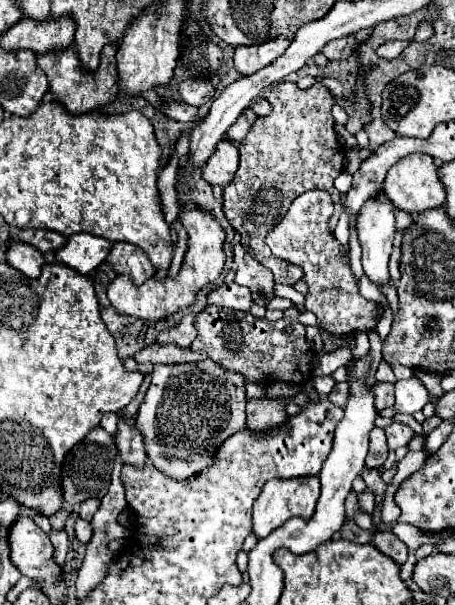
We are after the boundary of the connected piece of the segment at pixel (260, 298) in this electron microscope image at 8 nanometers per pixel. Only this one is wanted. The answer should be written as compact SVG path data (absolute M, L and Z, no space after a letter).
M238 245L234 249L234 263L236 263L234 283L248 287L254 297L254 303L264 307L274 297L274 293L272 293L274 279L272 279L270 269L266 269L256 259L252 259L252 255L248 251L244 251L242 245Z

